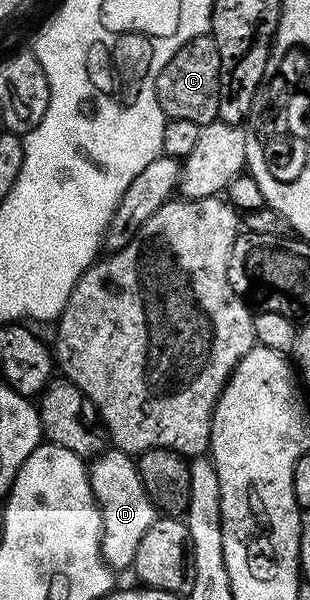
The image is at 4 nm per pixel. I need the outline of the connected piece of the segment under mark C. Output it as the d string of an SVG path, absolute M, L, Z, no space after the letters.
M212 33L200 34L187 40L187 44L183 44L183 48L179 48L179 52L167 60L163 72L159 72L157 77L157 99L166 119L191 120L191 124L199 124L202 128L212 127L221 112L220 71L219 48Z

